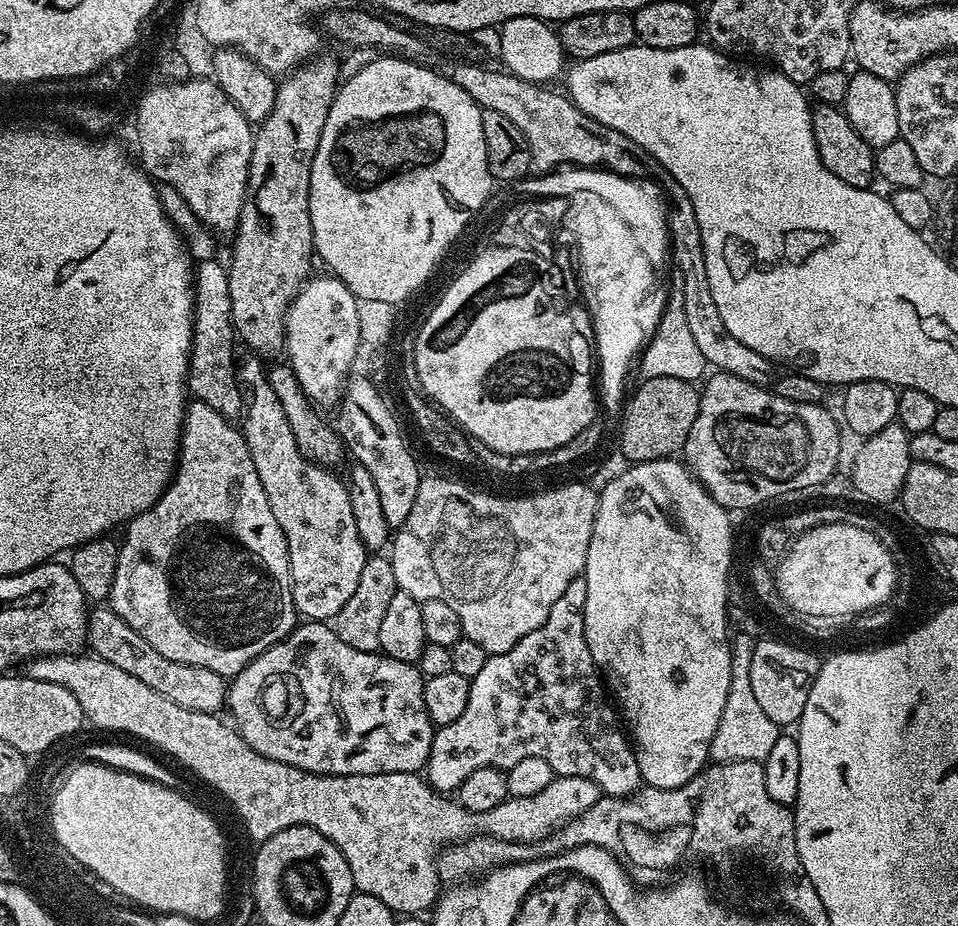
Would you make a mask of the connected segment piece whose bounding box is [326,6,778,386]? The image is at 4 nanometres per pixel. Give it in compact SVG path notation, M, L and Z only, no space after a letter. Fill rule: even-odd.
M337 6L333 7L326 14L326 17L328 17L328 32L334 39L341 40L344 46L354 48L370 46L377 50L398 55L407 60L412 60L416 64L421 64L424 68L432 68L439 76L444 76L450 82L462 86L462 90L466 90L466 94L470 94L470 98L474 98L474 102L479 104L481 109L501 113L508 121L514 122L514 126L518 126L518 130L522 130L522 135L526 137L526 146L530 146L532 167L537 173L543 174L563 169L565 166L575 166L577 168L598 168L606 172L613 172L619 176L629 177L637 182L649 182L648 180L656 180L660 176L660 192L668 199L668 208L666 204L666 223L668 225L670 264L671 267L676 267L676 272L680 275L678 298L682 302L682 311L686 314L690 335L694 337L694 343L697 344L705 365L712 367L713 364L713 369L716 372L728 372L746 382L761 386L771 385L777 379L777 365L766 359L762 354L758 354L758 350L750 350L750 346L744 345L743 342L738 342L738 338L734 338L734 334L730 334L730 330L726 330L726 326L722 322L722 314L718 314L718 306L714 302L714 293L710 291L710 277L706 274L706 254L702 246L702 230L698 230L698 218L694 214L694 205L690 202L686 190L682 190L678 178L674 178L674 174L670 174L670 170L661 168L658 158L654 158L654 154L642 150L642 146L638 146L638 142L634 142L634 138L626 138L626 134L622 134L618 130L610 130L610 126L602 126L602 122L598 122L594 118L590 118L590 114L578 110L576 103L568 99L563 91L555 92L552 86L523 80L512 75L507 70L495 72L492 68L483 68L480 64L467 64L464 60L443 60L440 57L439 50L431 48L422 37L415 36L414 33L407 32L406 29L399 28L396 24L387 24L383 20L383 18L385 19L383 15L377 14L375 11L372 12L363 12L360 8L344 9L337 8Z

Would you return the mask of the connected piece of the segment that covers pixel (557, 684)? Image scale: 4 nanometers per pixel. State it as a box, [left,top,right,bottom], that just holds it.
[426,578,641,796]

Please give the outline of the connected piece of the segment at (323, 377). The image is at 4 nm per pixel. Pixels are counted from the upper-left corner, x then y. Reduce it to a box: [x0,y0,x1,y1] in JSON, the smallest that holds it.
[284,274,342,409]

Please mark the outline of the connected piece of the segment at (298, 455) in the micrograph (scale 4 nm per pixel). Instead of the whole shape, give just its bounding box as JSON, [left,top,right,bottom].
[242,371,370,621]

